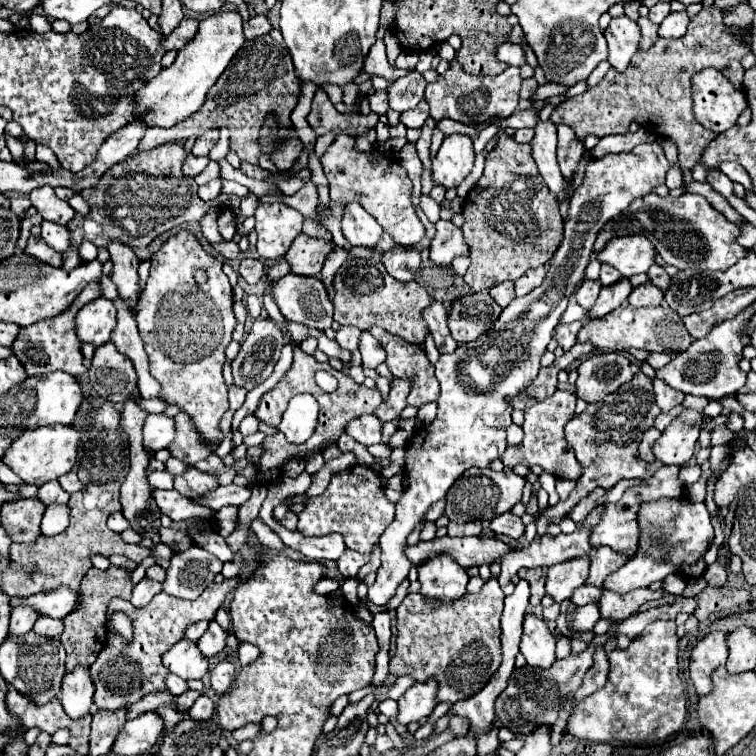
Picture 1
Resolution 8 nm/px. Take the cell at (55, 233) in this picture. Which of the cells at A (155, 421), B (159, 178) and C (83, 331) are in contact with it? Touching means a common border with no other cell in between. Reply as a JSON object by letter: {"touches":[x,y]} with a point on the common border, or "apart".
{"A":"apart","B":{"touches":[70,236]},"C":"apart"}

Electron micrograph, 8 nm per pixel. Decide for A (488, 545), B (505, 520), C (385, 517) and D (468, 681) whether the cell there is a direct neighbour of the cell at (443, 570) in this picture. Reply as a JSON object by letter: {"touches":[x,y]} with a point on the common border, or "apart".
{"A":{"touches":[446,555]},"B":"apart","C":"apart","D":{"touches":[440,599]}}

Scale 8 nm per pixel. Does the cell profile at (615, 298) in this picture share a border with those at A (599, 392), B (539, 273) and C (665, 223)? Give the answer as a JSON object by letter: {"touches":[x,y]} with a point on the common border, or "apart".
{"A":"apart","B":"apart","C":"apart"}

